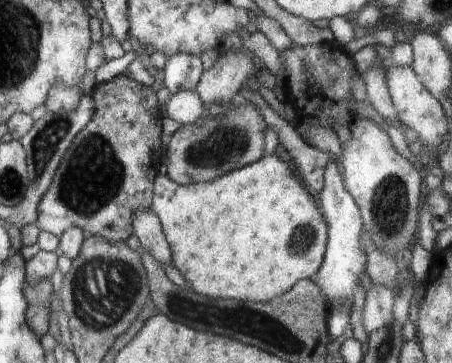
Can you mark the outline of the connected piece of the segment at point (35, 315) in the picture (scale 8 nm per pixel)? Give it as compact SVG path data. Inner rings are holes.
M48 279L38 281L36 285L28 285L24 283L22 293L26 301L26 327L38 337L44 335L48 331L48 295L50 295L52 287L48 283Z

